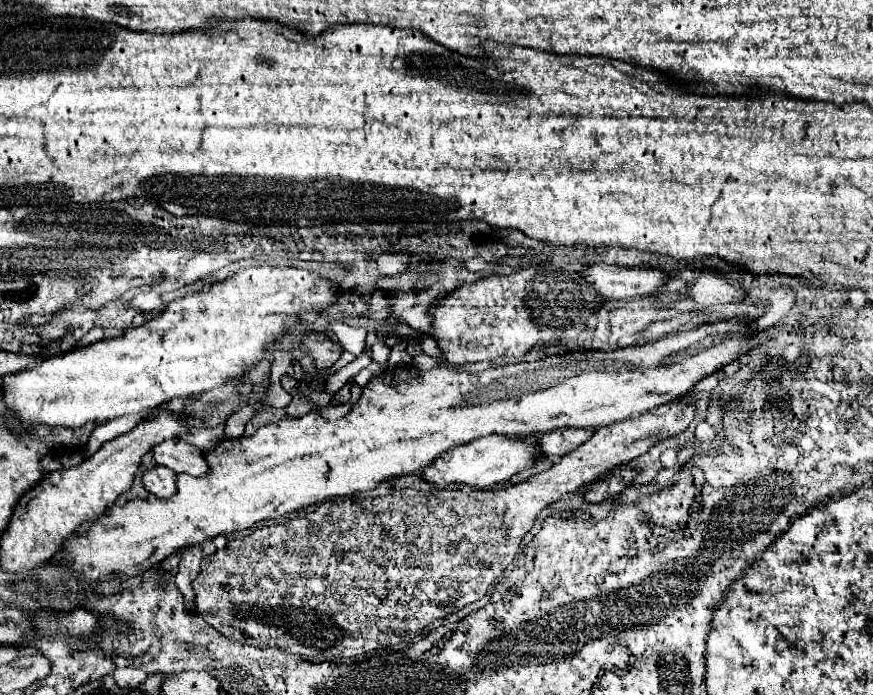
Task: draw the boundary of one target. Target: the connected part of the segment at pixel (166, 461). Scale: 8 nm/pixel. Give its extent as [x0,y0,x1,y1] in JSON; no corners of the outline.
[153,440,209,476]

